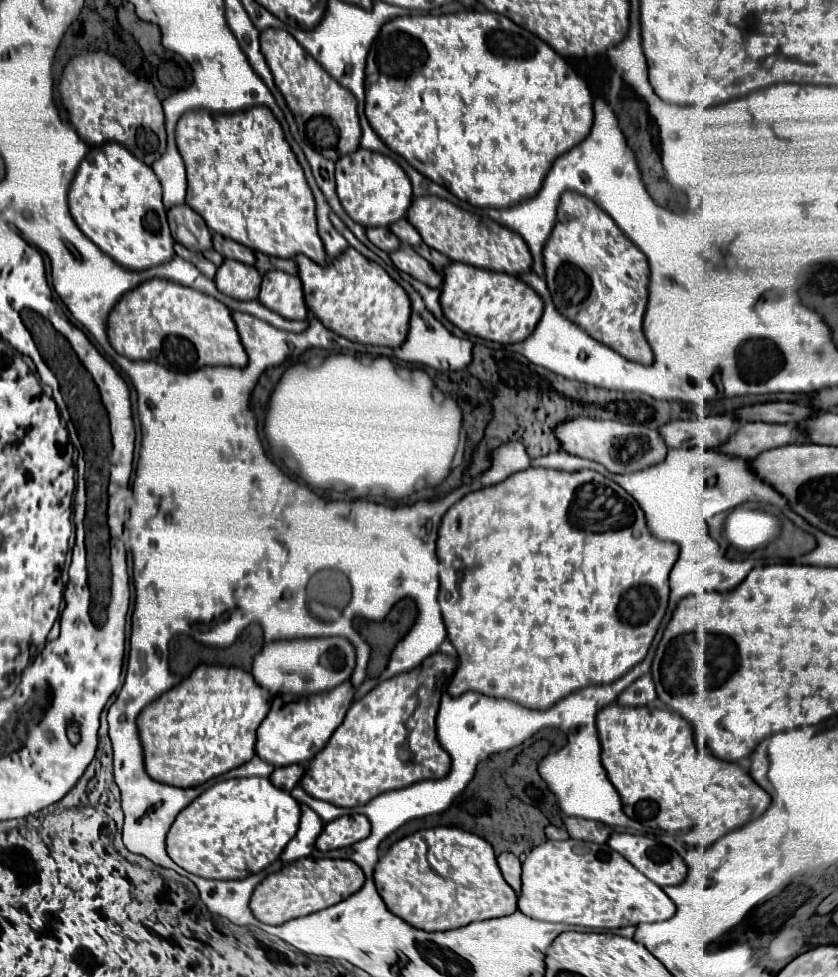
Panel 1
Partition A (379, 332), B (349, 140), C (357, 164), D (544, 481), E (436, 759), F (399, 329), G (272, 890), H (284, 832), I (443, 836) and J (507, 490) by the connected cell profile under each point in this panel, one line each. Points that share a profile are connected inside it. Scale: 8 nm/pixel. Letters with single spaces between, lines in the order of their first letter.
A F
B
C
D J
E
G
H
I

